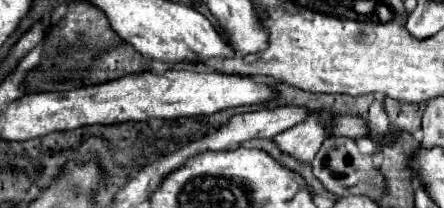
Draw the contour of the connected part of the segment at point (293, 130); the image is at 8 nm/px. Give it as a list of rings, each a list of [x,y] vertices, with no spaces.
[[[308,117],[304,123],[286,129],[284,133],[276,135],[272,141],[278,145],[282,153],[294,157],[300,163],[310,163],[316,157],[324,137],[328,135],[330,131],[322,127],[316,117]]]

